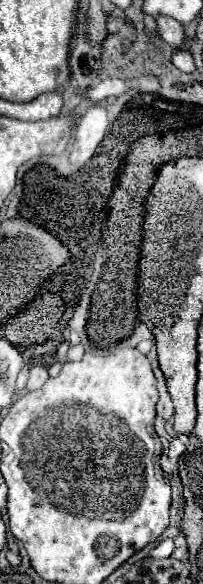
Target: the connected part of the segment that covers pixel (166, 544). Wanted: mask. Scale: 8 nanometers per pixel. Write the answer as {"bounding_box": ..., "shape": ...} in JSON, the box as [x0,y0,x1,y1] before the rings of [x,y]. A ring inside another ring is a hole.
{"bounding_box":[150,539,174,559],"shape":[[[164,539],[160,541],[152,551],[150,551],[150,557],[152,559],[164,559],[164,557],[170,557],[174,551],[174,541],[172,539]]]}

